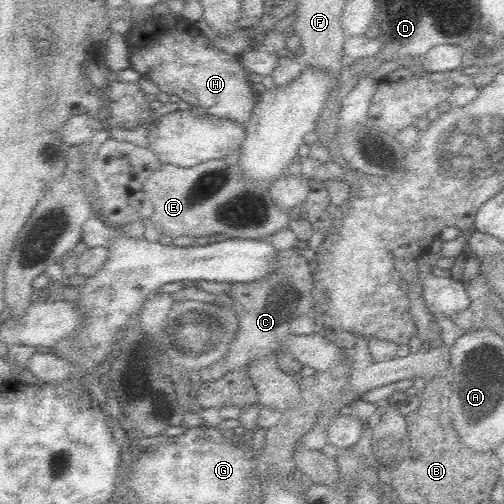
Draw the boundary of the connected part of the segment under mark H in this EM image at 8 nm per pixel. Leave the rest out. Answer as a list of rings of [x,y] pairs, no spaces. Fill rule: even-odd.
[[[177,13],[165,17],[154,16],[146,19],[140,26],[128,30],[127,43],[130,51],[129,63],[142,77],[152,80],[161,92],[175,94],[184,102],[182,106],[206,109],[208,114],[220,119],[232,120],[245,126],[255,108],[257,95],[252,89],[252,75],[239,61],[239,46],[216,43],[206,36],[195,23]]]

